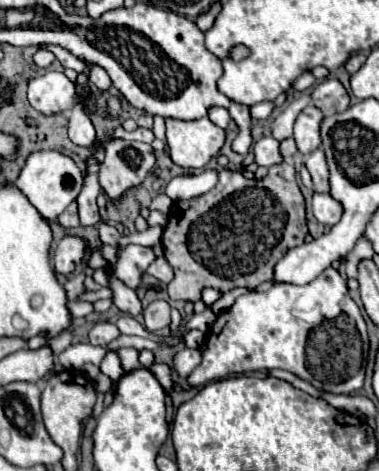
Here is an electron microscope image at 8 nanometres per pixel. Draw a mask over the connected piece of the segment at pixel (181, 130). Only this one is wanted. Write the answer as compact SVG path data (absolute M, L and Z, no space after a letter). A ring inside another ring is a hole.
M209 118L199 120L165 120L166 142L171 160L181 168L205 168L225 144L225 130Z

